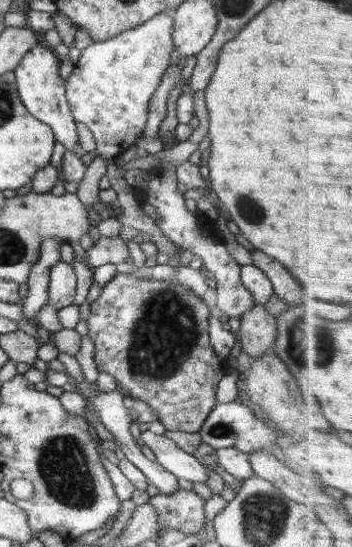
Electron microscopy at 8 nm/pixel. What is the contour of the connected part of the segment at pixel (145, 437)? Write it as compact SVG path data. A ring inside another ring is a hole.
M148 430L141 432L139 442L152 450L155 461L178 479L187 479L193 484L206 484L208 481L208 470L203 463L200 463L193 454L177 447L172 439Z

